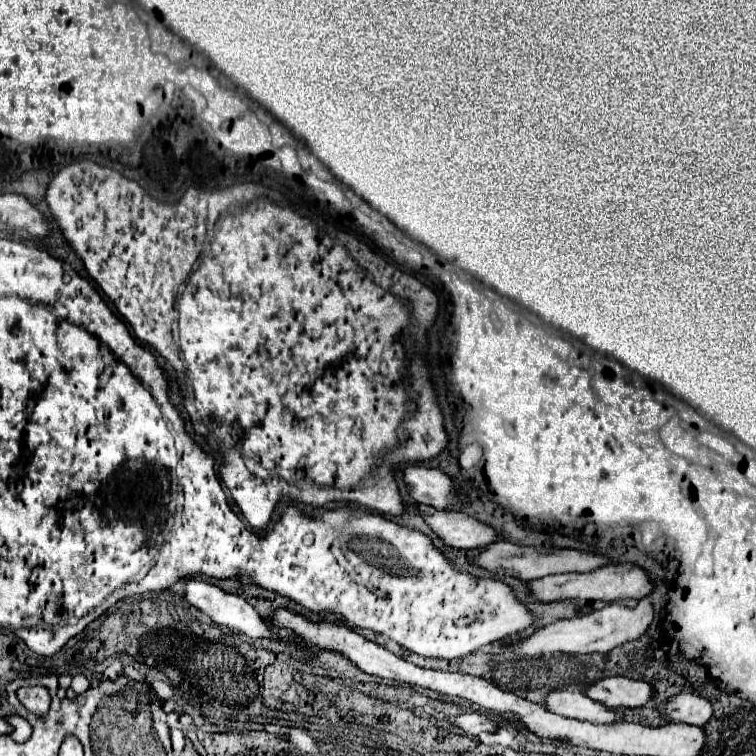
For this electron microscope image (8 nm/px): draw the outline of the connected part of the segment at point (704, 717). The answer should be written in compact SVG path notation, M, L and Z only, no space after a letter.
M680 693L676 697L672 697L666 705L664 705L664 713L678 723L688 723L688 725L698 725L704 727L712 715L714 715L714 707L708 699L692 695L692 693Z

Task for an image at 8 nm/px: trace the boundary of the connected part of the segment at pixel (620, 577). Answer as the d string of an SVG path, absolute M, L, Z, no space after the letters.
M618 563L606 565L602 569L590 573L564 573L564 575L548 575L544 579L530 581L528 587L532 589L534 597L542 603L558 601L558 599L576 599L576 601L604 601L612 603L616 599L642 599L654 591L654 581L650 581L648 573L634 565L634 563Z

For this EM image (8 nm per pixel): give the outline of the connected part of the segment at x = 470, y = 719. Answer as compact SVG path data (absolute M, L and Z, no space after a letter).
M464 713L464 715L458 715L454 717L454 725L462 729L462 733L466 735L480 735L482 731L498 731L500 729L500 723L498 719L492 719L488 715L482 715L482 713Z

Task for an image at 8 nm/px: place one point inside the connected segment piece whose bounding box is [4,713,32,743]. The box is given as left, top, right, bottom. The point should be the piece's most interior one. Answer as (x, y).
(21, 730)

